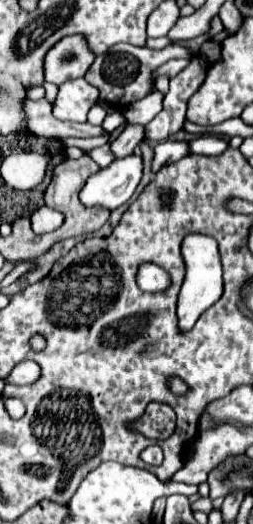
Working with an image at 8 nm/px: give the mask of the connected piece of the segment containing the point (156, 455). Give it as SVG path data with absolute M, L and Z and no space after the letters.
M150 445L142 451L142 461L148 465L160 465L162 463L162 449L158 445Z

